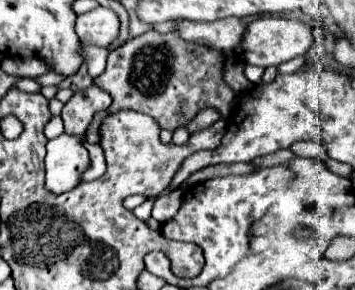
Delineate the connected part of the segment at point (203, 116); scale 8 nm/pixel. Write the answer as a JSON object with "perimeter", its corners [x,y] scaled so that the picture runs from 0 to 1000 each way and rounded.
{"perimeter":[[[603,372],[572,376],[555,393],[555,403],[530,428],[530,455],[532,462],[544,462],[552,452],[577,445],[617,410],[620,393]]]}

